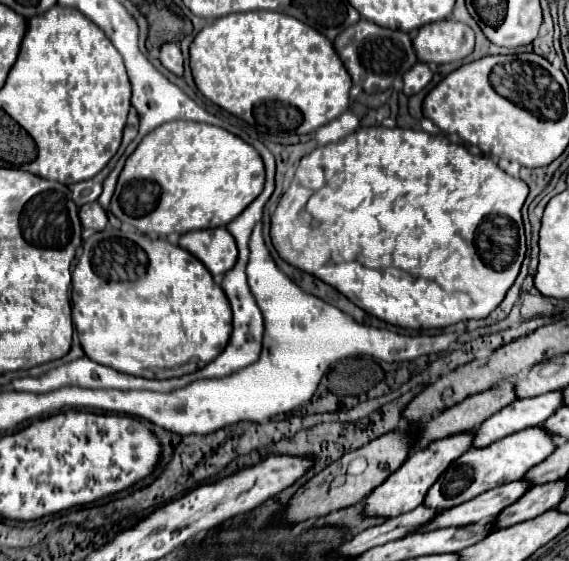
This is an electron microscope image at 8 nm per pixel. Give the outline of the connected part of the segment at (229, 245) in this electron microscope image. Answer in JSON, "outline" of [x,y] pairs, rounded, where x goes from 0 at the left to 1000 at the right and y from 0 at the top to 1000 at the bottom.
{"outline":[[[395,405],[325,415],[315,426],[315,440],[339,451],[378,494],[378,504],[392,501],[392,490],[417,469],[417,433]]]}

